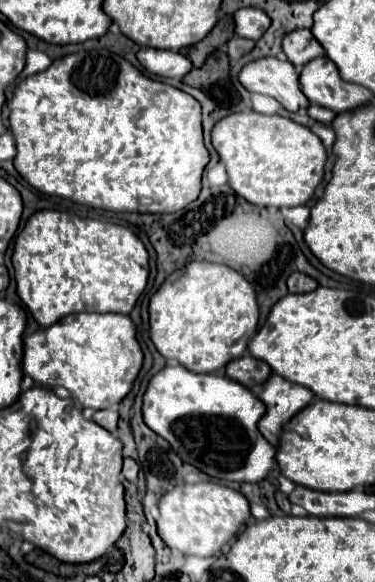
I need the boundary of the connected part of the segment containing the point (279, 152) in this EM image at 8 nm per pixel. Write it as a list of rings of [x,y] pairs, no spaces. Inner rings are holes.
[[[255,111],[231,113],[215,125],[211,139],[227,169],[229,185],[253,205],[305,205],[313,197],[317,185],[323,181],[327,151],[321,139],[309,127],[291,119],[279,115],[261,115]]]

